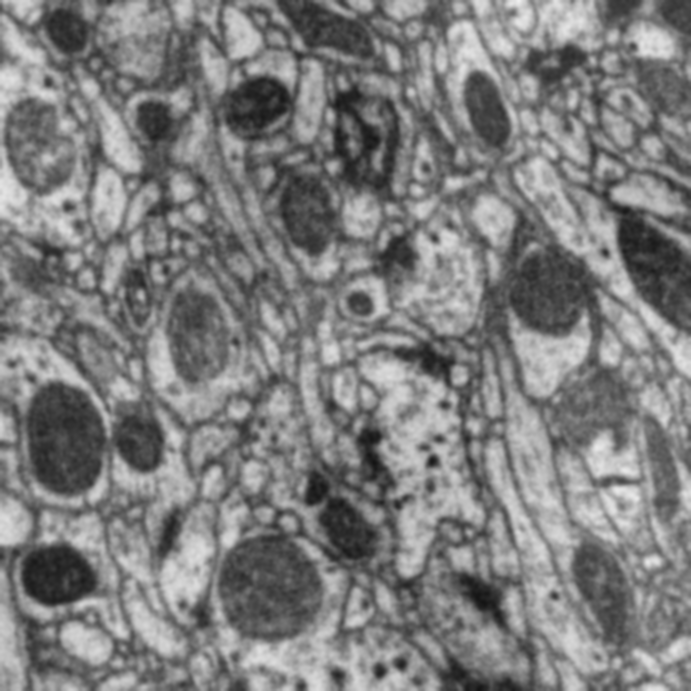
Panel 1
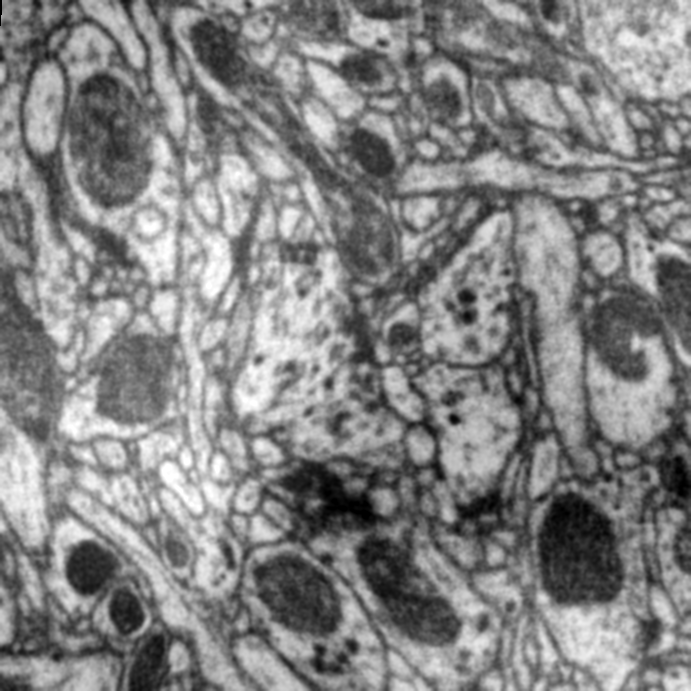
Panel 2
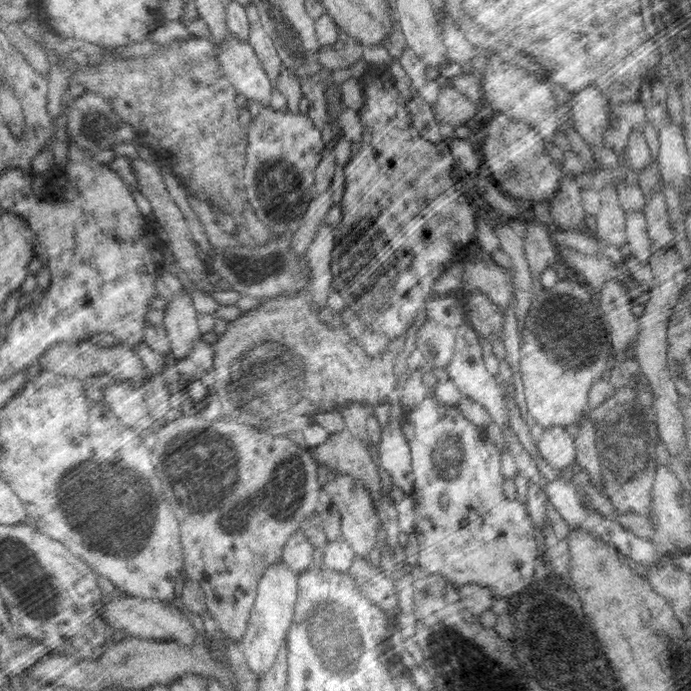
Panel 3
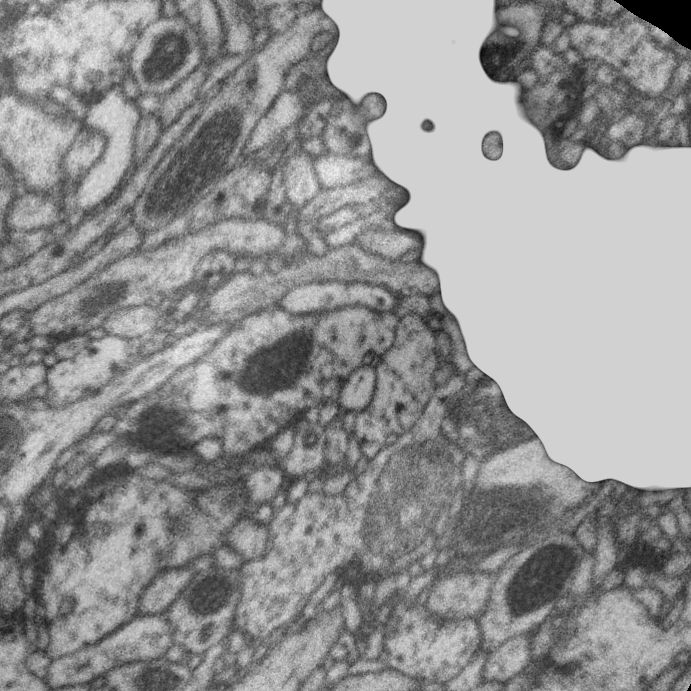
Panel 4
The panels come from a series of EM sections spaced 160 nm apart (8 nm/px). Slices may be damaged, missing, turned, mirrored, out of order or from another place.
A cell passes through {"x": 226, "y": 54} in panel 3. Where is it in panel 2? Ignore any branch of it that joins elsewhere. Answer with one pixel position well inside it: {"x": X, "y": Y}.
{"x": 334, "y": 89}

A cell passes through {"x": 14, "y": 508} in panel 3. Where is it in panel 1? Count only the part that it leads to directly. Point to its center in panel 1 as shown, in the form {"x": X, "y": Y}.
{"x": 0, "y": 420}

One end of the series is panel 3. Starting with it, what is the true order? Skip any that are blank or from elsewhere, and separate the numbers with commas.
3, 1, 2, 4

